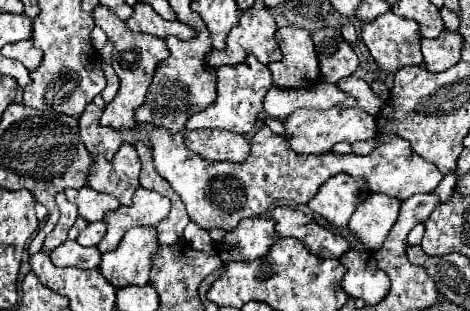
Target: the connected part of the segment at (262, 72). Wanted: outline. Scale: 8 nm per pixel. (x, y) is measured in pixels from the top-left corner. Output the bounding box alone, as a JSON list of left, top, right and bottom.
[186,55,272,135]

